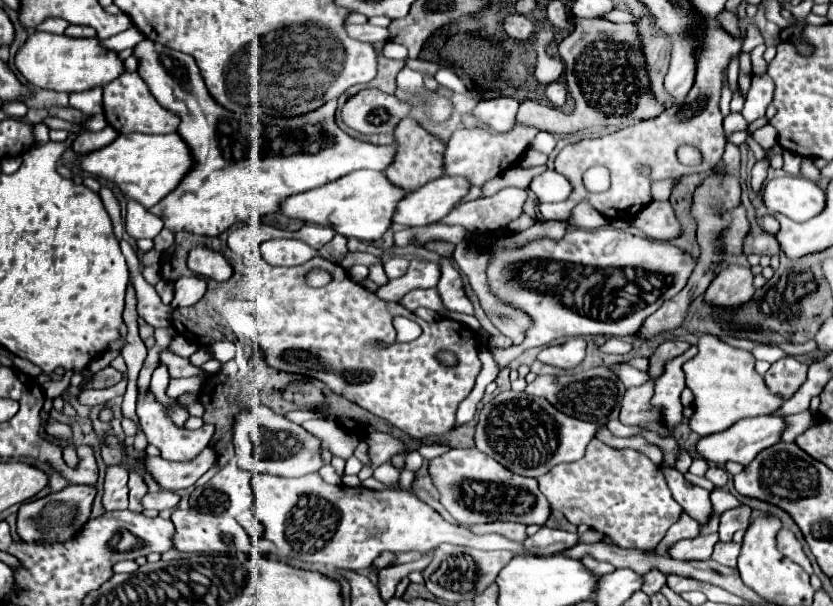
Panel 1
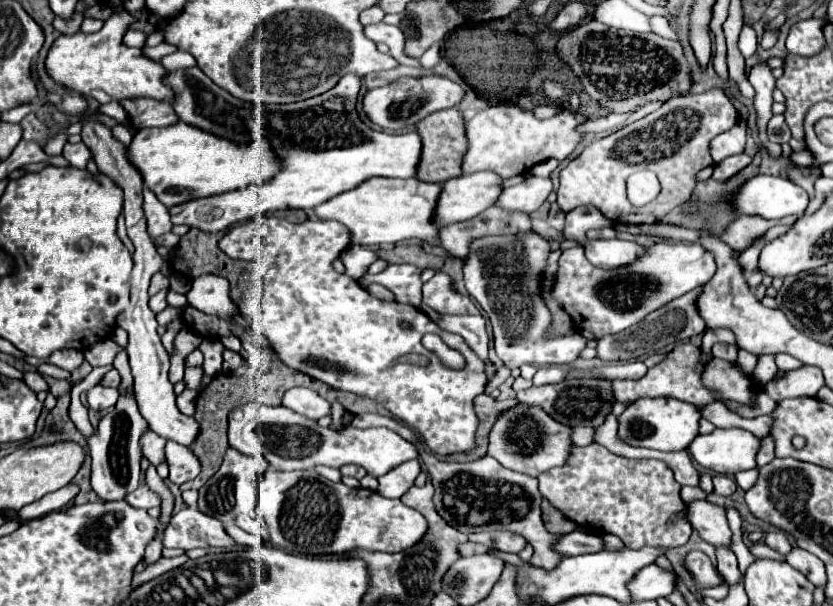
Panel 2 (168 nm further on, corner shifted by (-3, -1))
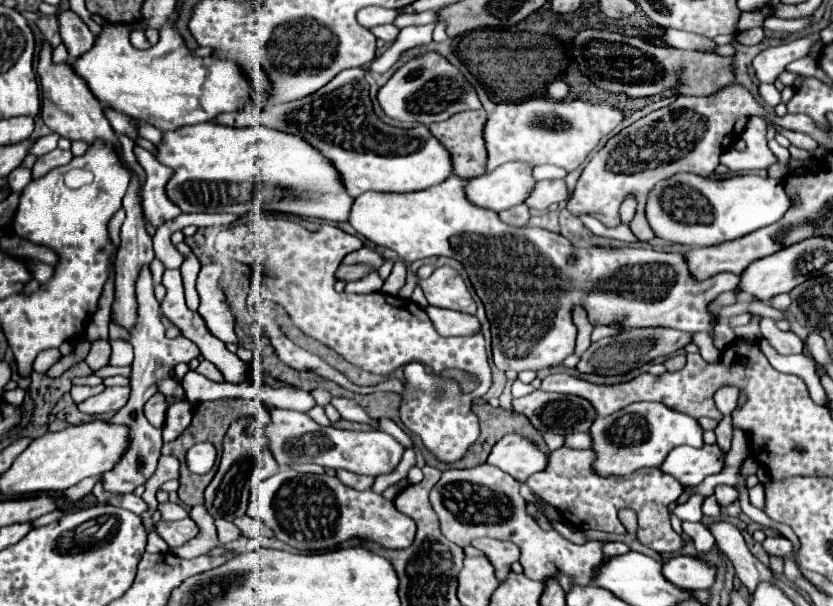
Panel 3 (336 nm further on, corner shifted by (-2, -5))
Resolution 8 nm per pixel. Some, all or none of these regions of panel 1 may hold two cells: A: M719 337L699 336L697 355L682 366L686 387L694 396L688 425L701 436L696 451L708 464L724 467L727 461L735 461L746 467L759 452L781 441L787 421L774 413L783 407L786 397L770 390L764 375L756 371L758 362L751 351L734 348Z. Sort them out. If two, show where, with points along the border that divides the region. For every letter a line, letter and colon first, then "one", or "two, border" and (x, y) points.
A: two, border (773, 413), (741, 418), (723, 431), (701, 437)

